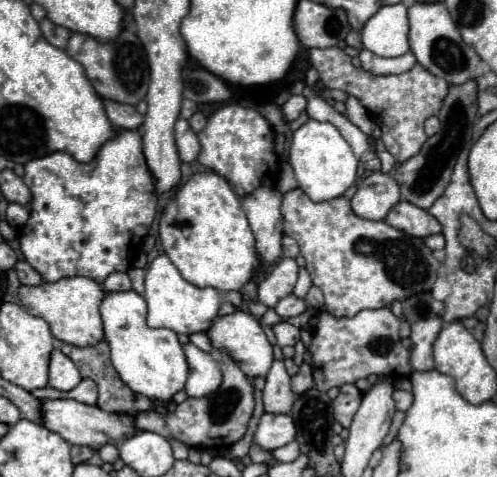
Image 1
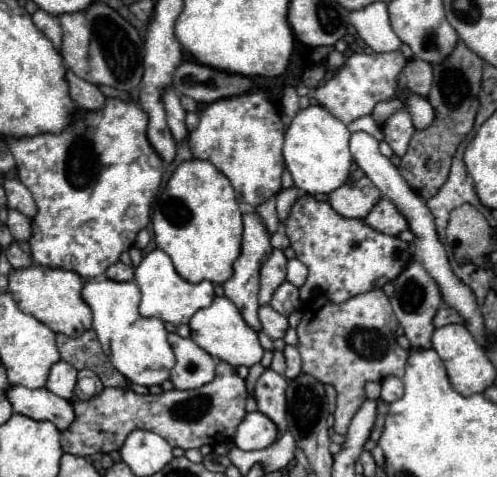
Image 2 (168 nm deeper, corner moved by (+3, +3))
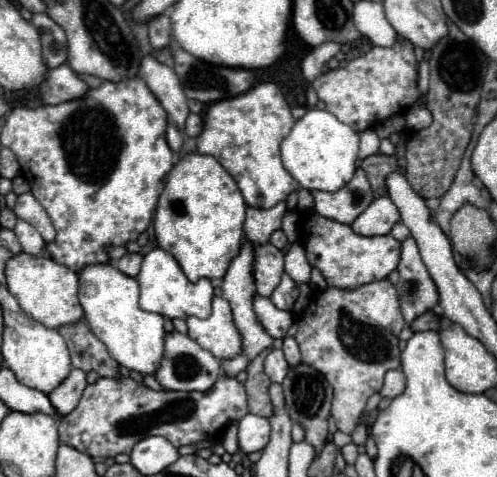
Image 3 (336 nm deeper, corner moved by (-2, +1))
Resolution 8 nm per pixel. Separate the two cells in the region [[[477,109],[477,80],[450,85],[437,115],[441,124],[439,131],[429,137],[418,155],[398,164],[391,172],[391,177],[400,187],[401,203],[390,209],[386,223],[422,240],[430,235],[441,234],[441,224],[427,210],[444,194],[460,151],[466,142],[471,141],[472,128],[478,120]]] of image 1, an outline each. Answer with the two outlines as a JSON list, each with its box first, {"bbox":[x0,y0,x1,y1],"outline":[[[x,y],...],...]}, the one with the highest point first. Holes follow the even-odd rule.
[{"bbox":[391,80,477,210],"outline":[[[477,80],[461,85],[450,85],[445,96],[440,113],[437,115],[441,127],[436,135],[432,135],[424,143],[418,155],[404,163],[398,164],[391,172],[391,177],[400,187],[401,200],[412,203],[413,206],[428,210],[438,200],[449,185],[457,157],[466,142],[471,141],[472,128],[477,118]]]},{"bbox":[385,200,441,240],"outline":[[[401,200],[401,203],[392,207],[385,220],[392,227],[422,240],[430,235],[441,234],[441,224],[433,218],[433,215],[406,200]]]}]

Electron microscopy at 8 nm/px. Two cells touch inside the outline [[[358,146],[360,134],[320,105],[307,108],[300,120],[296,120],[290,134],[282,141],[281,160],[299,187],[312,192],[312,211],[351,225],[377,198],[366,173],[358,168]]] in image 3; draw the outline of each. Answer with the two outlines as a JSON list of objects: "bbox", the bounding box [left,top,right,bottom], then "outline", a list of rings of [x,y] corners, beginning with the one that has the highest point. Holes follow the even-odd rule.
[{"bbox":[281,105,360,192],"outline":[[[319,105],[307,108],[300,120],[296,120],[290,134],[282,141],[281,160],[300,188],[335,192],[354,177],[358,168],[358,146],[360,134]]]},{"bbox":[311,168,377,225],"outline":[[[357,168],[354,177],[346,186],[335,192],[311,191],[314,199],[312,211],[321,216],[351,225],[377,194],[370,187],[366,173]]]}]

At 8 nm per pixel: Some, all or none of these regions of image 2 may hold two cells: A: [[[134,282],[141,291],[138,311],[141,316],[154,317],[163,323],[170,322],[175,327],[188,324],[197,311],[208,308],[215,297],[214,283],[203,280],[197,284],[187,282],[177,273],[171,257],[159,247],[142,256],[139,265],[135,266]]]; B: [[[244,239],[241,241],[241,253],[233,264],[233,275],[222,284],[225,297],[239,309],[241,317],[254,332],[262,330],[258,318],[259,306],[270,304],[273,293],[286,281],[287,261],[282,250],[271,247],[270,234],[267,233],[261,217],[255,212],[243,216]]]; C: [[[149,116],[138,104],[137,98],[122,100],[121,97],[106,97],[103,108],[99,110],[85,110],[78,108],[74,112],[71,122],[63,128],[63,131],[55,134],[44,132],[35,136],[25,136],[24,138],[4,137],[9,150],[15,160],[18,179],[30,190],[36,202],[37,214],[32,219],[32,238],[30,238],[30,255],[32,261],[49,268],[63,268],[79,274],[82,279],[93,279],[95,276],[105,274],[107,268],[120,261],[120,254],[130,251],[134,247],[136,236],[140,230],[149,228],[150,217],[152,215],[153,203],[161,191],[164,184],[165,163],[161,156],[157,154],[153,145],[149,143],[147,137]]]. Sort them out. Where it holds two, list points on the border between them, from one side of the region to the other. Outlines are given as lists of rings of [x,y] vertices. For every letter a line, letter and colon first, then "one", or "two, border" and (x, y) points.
A: one
B: two, border (274, 249), (259, 268), (257, 295), (259, 305)
C: one

